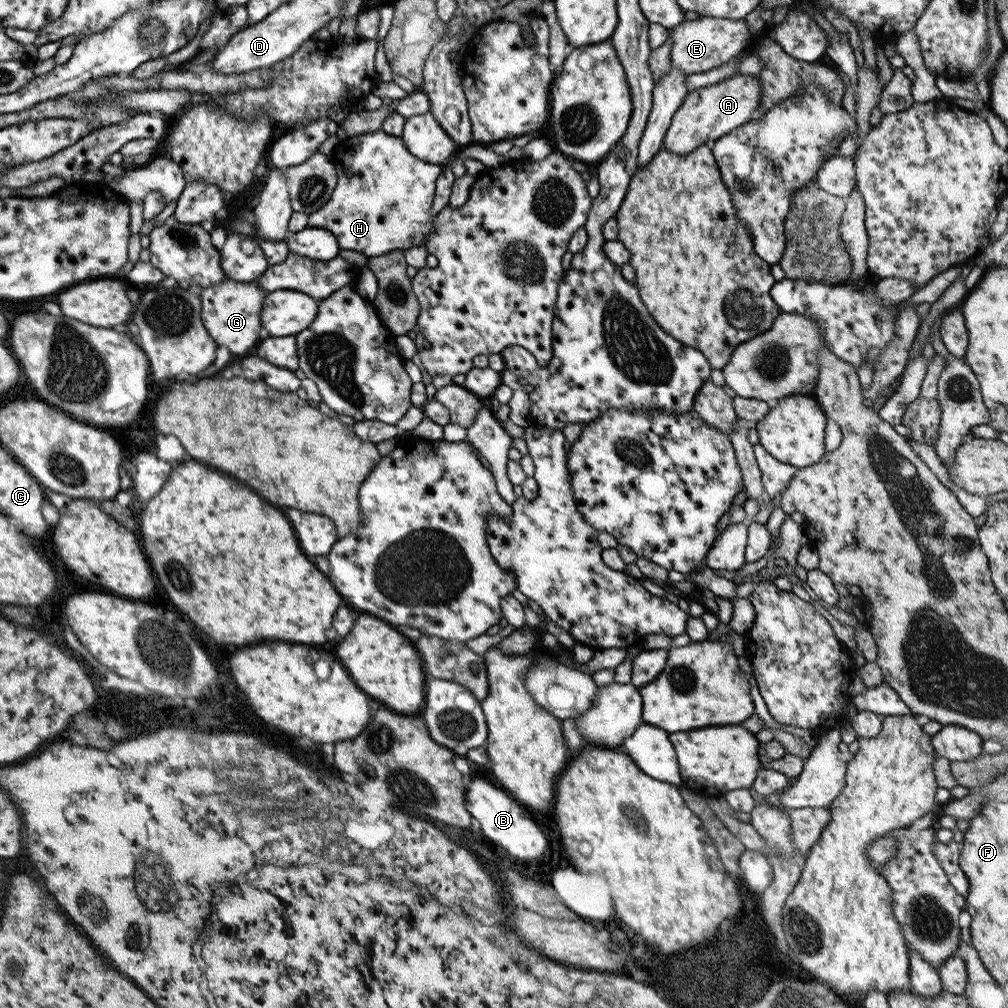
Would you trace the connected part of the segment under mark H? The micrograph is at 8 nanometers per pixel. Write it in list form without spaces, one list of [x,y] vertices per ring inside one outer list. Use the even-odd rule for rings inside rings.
[[[382,130],[356,138],[346,137],[334,148],[332,162],[336,166],[338,182],[330,200],[320,210],[309,214],[310,227],[329,230],[337,238],[340,249],[356,251],[367,257],[426,245],[434,230],[432,205],[436,182],[442,174],[443,165],[430,164],[416,158],[408,152],[402,138],[385,134]]]

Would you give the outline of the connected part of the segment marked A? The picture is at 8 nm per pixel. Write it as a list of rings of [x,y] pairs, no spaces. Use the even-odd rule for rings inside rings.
[[[734,74],[722,82],[690,91],[672,118],[663,148],[672,154],[686,156],[707,141],[718,141],[738,126],[748,123],[760,107],[762,87],[757,76]]]

